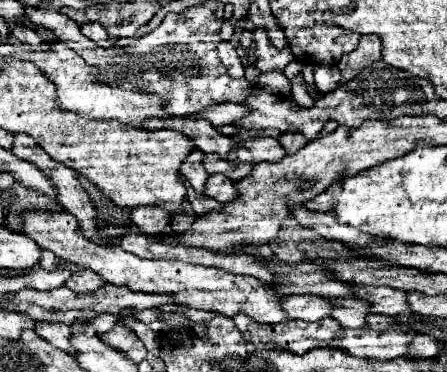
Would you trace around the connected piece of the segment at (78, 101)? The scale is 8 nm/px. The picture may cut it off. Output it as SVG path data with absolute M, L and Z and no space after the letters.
M64 43L50 45L50 49L46 51L34 51L34 53L20 51L16 53L16 59L32 61L40 71L44 71L44 75L48 75L48 79L52 79L52 83L56 85L62 107L68 111L76 111L80 115L88 115L94 119L118 119L120 123L132 127L140 127L142 121L148 117L168 117L156 95L142 91L124 91L120 87L110 87L100 83L96 79L96 67L86 65L84 59L80 59L80 55L68 49Z

